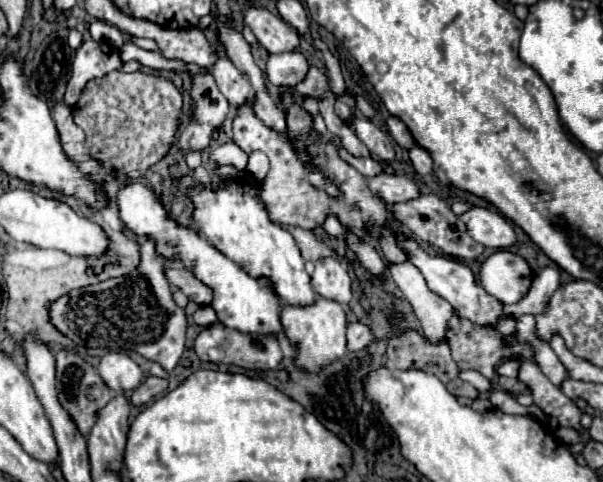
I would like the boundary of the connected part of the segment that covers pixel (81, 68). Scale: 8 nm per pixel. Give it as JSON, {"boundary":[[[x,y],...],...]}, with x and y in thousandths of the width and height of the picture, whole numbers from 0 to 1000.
{"boundary":[[[159,83],[136,87],[136,95],[126,104],[126,116],[123,116],[119,158],[113,166],[109,195],[103,207],[106,220],[123,224],[136,183],[143,178],[143,170],[149,162],[176,158],[179,149],[186,149],[192,141],[199,141],[199,120],[182,91],[159,87]]]}

